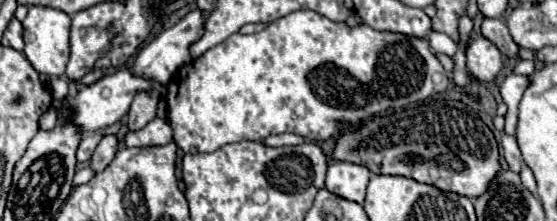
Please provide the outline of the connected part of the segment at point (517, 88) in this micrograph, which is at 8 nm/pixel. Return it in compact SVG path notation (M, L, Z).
M510 74L506 76L506 80L500 86L500 94L508 106L508 114L506 114L506 134L514 134L516 132L516 124L518 124L518 104L524 96L524 88L528 88L530 78L528 76L520 76L520 74Z

